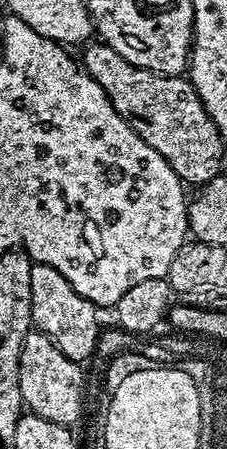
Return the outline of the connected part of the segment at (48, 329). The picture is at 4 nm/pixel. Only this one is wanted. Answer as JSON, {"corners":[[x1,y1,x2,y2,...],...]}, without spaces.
{"corners":[[36,262,32,265,31,271,33,272,31,320,34,329,40,334,49,336,49,340,53,340,53,344,57,344,57,348,61,348,61,352,69,356,69,360,80,364,86,363,94,354,101,333,100,311,85,296,78,294,73,284,69,284,69,280,65,280,65,276,57,272,57,268,49,268,49,264]]}

